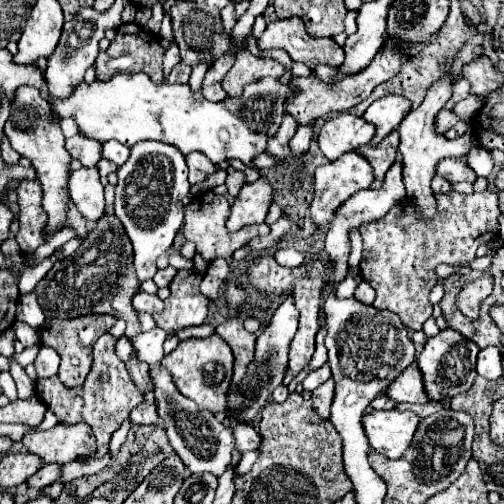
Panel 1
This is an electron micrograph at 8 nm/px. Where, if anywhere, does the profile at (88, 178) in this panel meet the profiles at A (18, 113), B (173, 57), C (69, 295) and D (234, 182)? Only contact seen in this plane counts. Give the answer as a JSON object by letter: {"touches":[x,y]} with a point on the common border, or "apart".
{"A":{"touches":[67,185]},"B":"apart","C":{"touches":[97,219]},"D":"apart"}

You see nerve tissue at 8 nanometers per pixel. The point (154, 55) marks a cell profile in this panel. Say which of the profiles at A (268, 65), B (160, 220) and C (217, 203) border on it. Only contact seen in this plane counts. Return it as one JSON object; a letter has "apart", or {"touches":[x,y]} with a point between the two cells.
{"A":"apart","B":"apart","C":"apart"}

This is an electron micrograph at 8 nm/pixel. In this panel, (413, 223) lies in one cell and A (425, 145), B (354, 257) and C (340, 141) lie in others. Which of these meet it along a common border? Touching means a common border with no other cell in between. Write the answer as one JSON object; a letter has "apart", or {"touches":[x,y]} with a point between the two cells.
{"A":{"touches":[419,212]},"B":{"touches":[362,248]},"C":"apart"}

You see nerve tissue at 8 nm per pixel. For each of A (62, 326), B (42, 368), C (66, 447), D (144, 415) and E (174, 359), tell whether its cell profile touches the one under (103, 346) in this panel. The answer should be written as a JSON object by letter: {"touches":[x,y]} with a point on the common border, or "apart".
{"A":{"touches":[89,370]},"B":{"touches":[47,377]},"C":{"touches":[89,425]},"D":{"touches":[136,405]},"E":"apart"}

